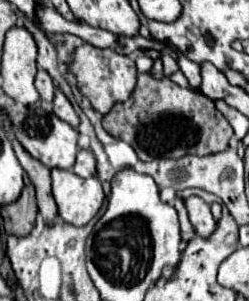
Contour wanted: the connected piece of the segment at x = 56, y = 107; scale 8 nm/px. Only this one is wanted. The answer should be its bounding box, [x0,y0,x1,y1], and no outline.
[53,90,79,128]

